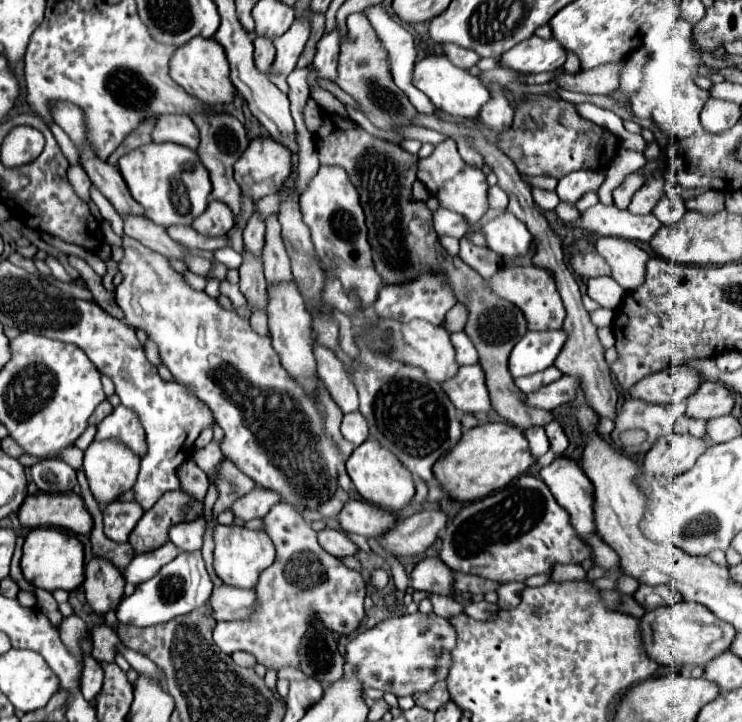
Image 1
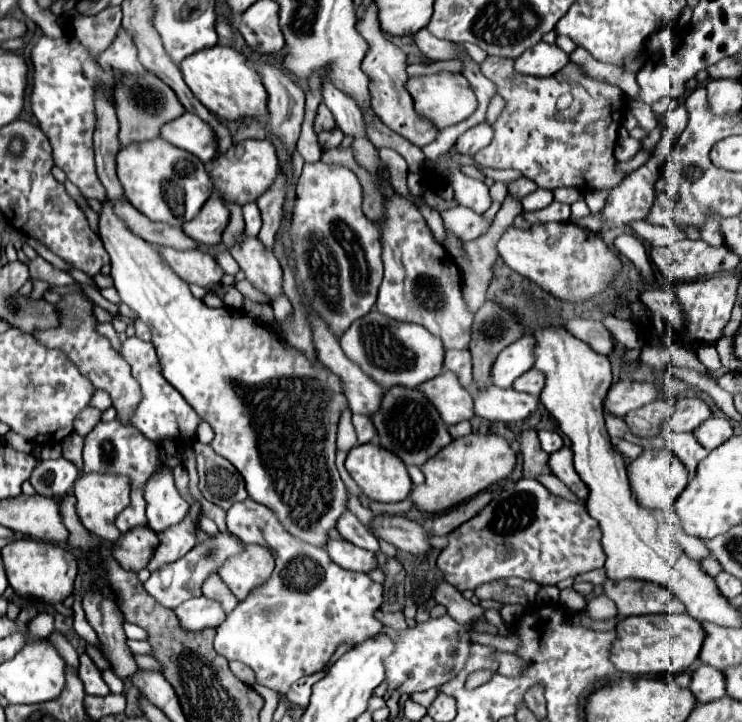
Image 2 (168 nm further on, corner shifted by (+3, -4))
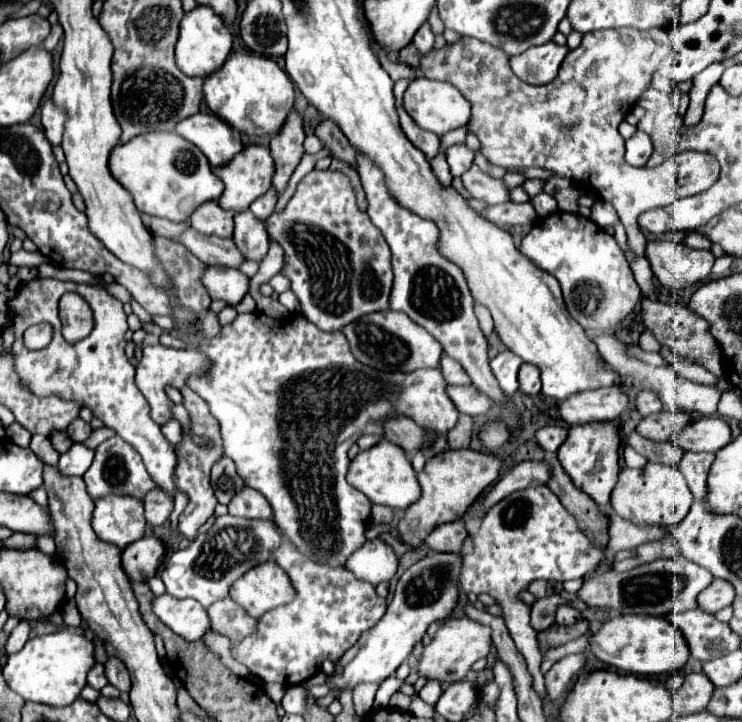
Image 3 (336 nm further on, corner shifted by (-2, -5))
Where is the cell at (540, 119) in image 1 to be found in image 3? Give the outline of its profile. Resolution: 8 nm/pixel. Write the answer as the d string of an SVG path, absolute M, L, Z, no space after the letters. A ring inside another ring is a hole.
M618 28L618 30L598 30L584 34L578 48L570 50L564 58L556 80L544 86L528 86L522 82L508 64L508 54L488 42L462 36L456 44L446 44L442 50L430 50L420 58L420 72L424 78L442 80L456 86L462 96L472 104L472 116L468 132L476 134L482 148L480 152L496 166L504 168L548 168L558 176L574 180L578 184L588 184L596 194L610 192L610 204L616 208L620 220L626 226L628 248L634 256L644 256L646 238L638 226L638 216L646 210L672 204L684 196L704 192L718 180L720 166L716 158L704 152L680 152L656 168L632 168L624 162L624 138L618 132L618 124L628 114L630 104L636 104L638 96L650 86L650 78L656 68L672 52L668 30L650 28Z

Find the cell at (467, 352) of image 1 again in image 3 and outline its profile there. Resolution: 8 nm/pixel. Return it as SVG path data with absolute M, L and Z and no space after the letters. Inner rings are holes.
M446 354L440 358L440 372L448 384L470 384L470 376L464 372L464 368Z

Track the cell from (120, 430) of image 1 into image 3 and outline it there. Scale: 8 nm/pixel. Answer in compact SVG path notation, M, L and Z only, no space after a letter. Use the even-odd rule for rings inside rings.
M114 436L106 442L102 442L96 448L96 456L92 466L88 468L88 472L82 476L86 486L88 486L88 494L98 500L102 496L108 494L118 494L118 496L134 496L138 500L144 500L146 492L150 492L152 488L156 488L154 480L150 478L150 474L144 468L144 462L140 458L140 454L128 444L124 442L120 436Z

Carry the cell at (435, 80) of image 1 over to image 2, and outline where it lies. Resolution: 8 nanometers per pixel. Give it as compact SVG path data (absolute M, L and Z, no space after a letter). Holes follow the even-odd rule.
M435 73L435 75L421 75L421 77L409 77L407 91L411 93L417 111L423 117L429 117L439 129L457 125L465 121L475 109L477 109L477 97L475 89L463 75L455 73Z

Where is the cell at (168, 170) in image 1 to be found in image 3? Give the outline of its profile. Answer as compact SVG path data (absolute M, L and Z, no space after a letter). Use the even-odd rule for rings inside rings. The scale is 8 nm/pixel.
M148 132L126 144L118 144L110 152L110 174L134 196L134 204L142 214L168 218L172 222L188 220L204 202L218 200L224 184L212 174L208 158L192 142L176 132Z

